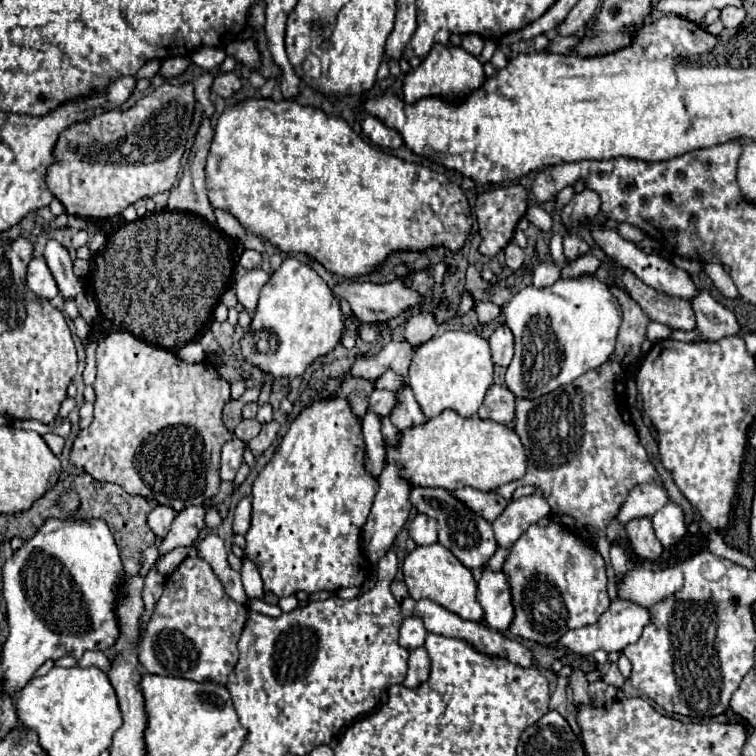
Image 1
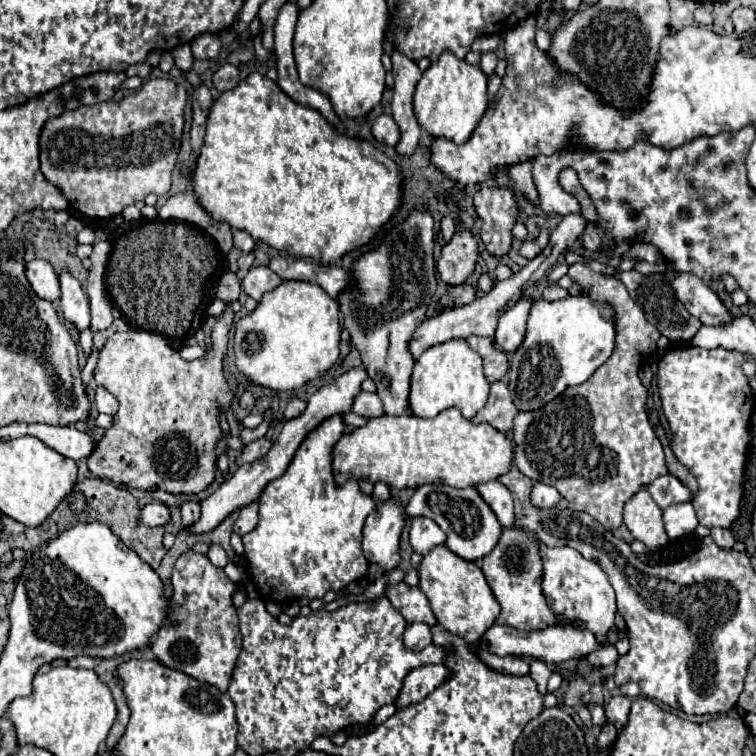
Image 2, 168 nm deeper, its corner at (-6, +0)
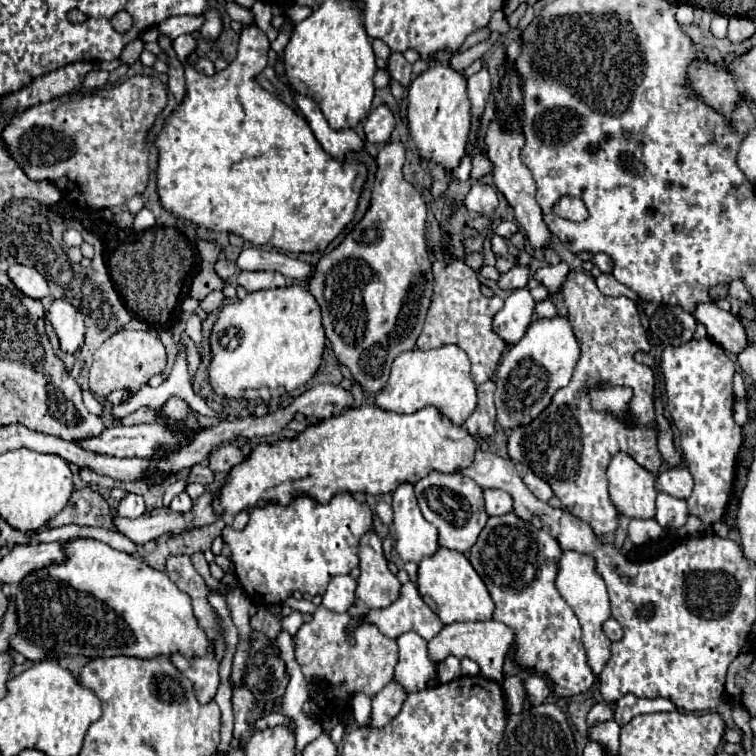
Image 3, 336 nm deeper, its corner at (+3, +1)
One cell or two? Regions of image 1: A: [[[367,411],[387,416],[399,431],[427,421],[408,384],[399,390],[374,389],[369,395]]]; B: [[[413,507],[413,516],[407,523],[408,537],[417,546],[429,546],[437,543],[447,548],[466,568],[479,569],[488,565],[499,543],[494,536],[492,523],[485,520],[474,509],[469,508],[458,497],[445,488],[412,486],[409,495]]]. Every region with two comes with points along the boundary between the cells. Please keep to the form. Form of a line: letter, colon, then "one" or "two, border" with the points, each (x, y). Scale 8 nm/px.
A: two, border (394, 392), (394, 406), (388, 417)
B: two, border (415, 513), (426, 514), (435, 520), (438, 540)

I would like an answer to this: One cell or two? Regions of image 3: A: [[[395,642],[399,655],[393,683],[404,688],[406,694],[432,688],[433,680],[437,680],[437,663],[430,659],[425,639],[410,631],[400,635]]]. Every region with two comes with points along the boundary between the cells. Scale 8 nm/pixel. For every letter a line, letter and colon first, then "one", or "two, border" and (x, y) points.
A: one

